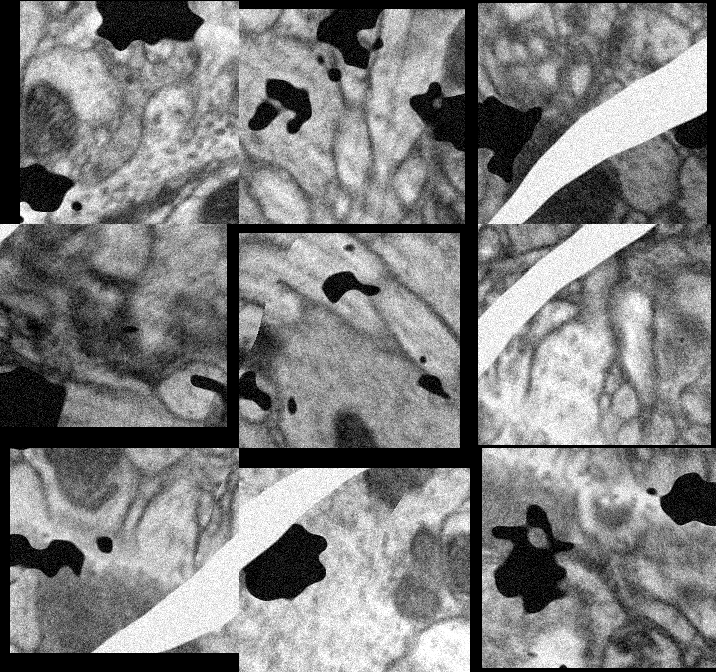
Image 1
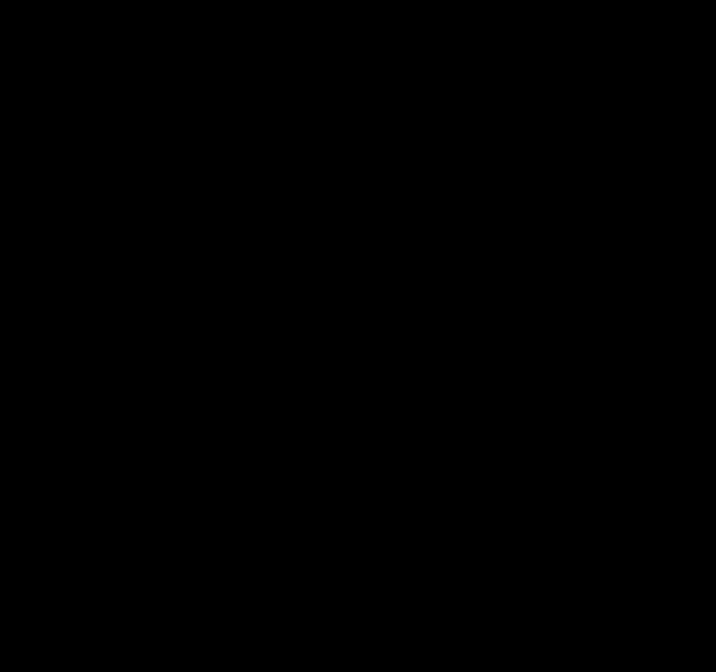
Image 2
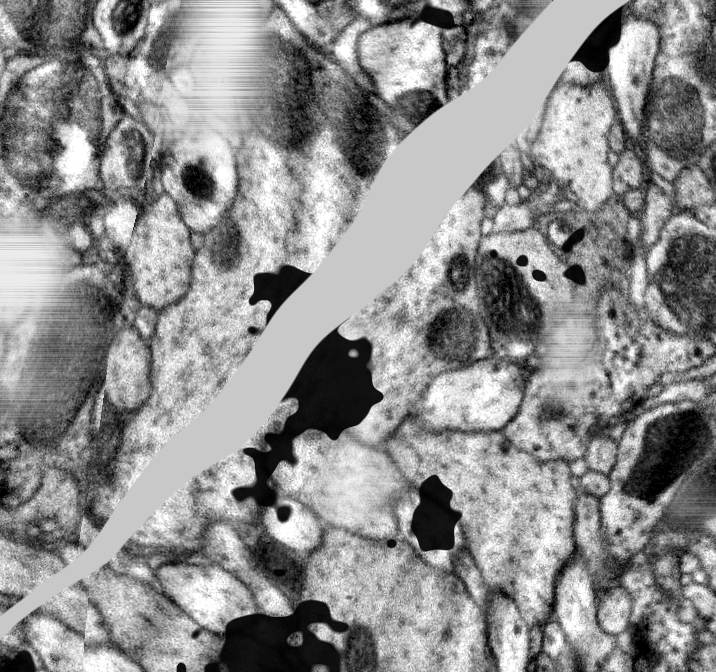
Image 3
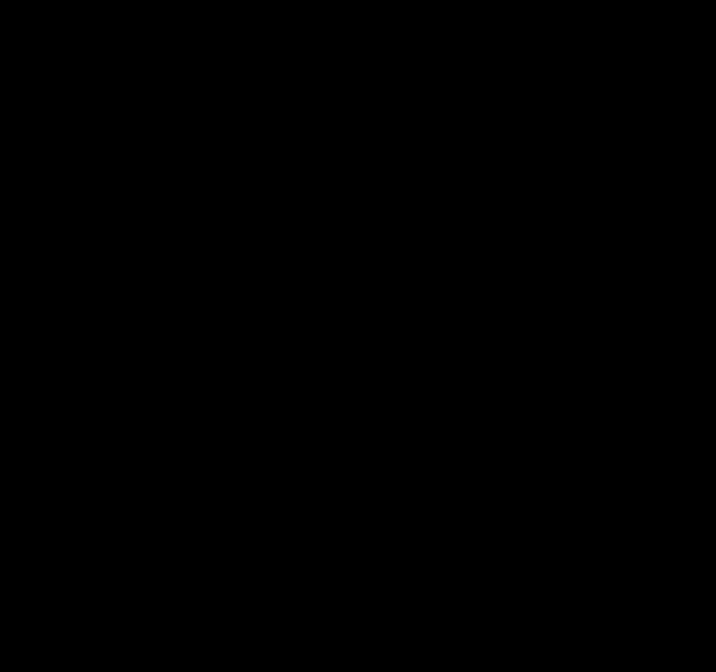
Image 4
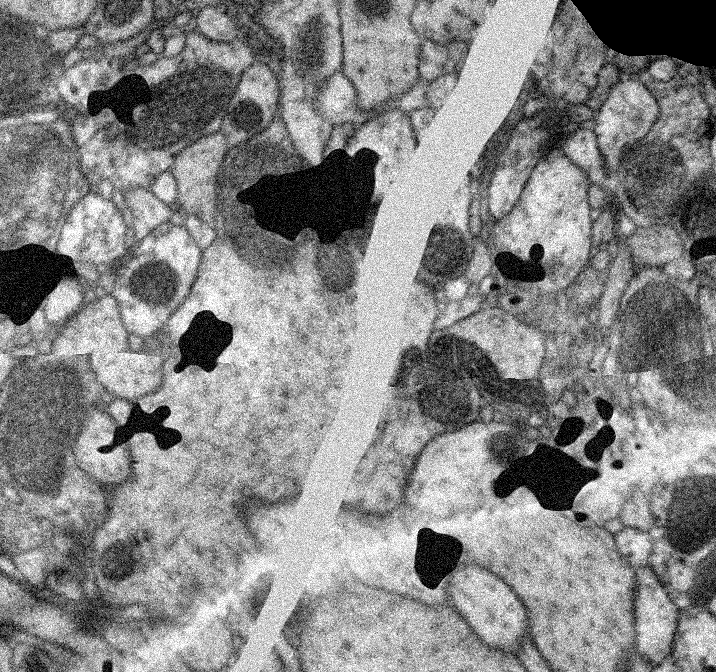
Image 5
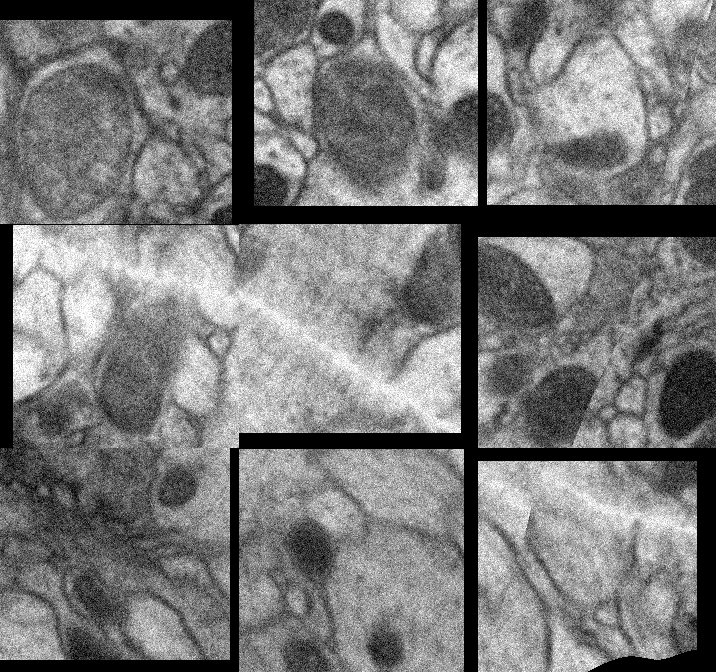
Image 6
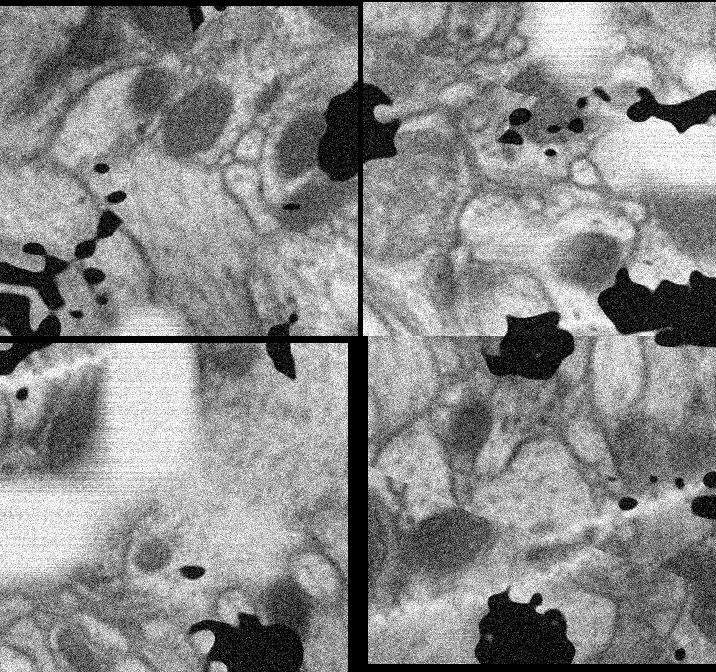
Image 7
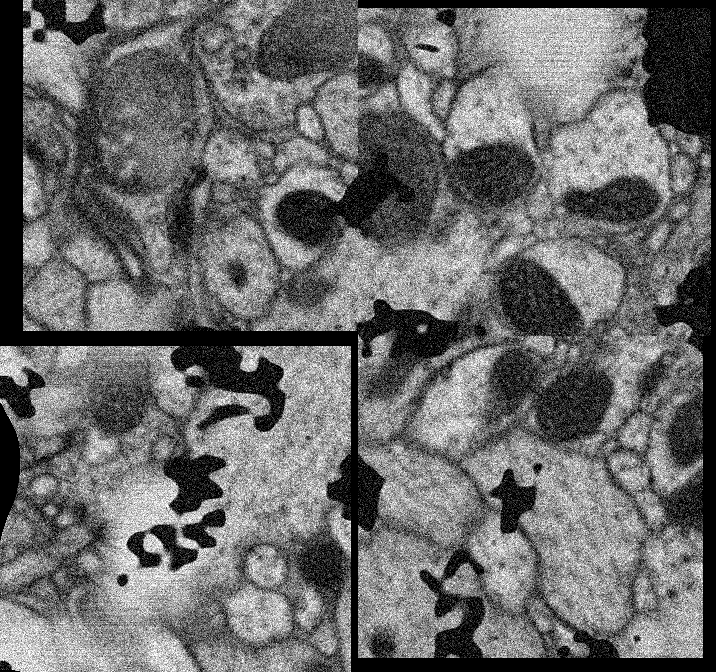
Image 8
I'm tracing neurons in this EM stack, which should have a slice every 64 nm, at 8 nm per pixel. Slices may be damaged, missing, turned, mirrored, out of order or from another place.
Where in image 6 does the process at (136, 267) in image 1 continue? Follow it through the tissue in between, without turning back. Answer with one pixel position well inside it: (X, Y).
(196, 388)

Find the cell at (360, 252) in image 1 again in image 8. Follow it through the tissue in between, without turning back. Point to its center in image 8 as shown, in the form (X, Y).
(422, 493)

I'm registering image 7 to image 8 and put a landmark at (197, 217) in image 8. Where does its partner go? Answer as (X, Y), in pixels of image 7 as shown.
(458, 279)

